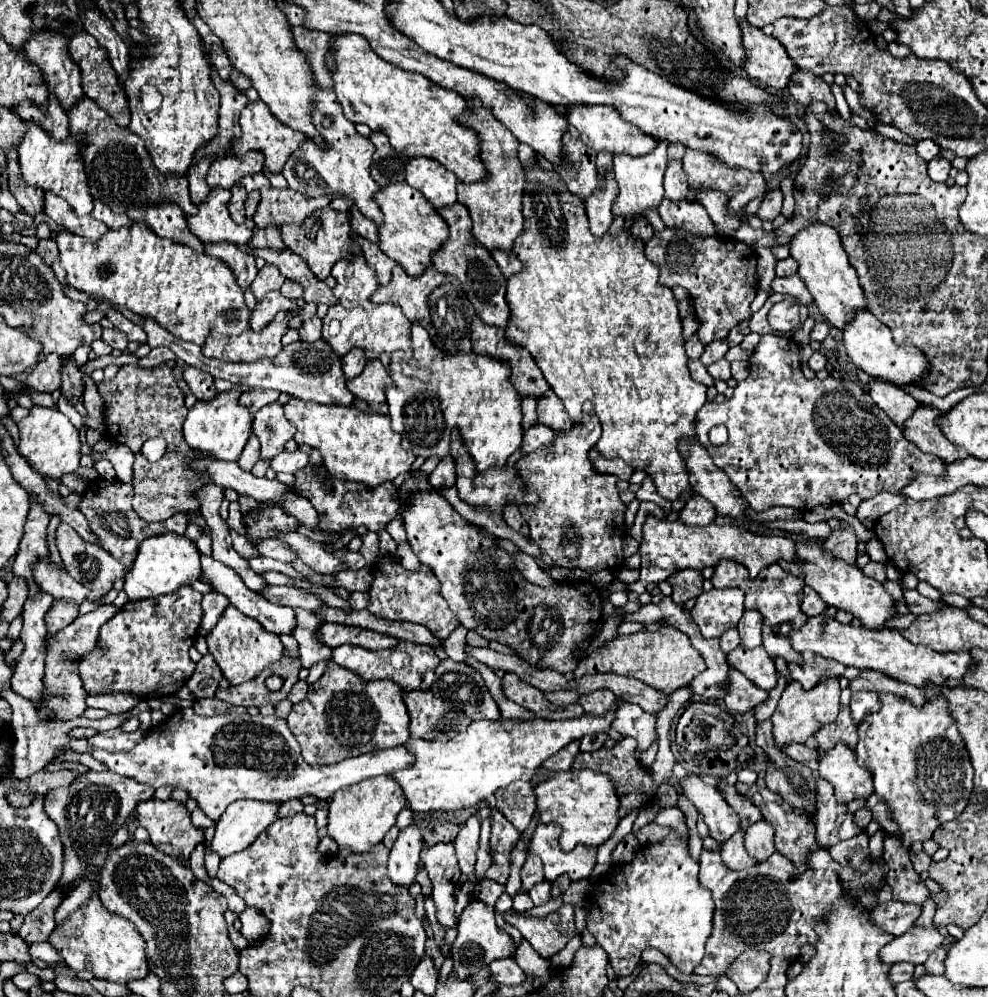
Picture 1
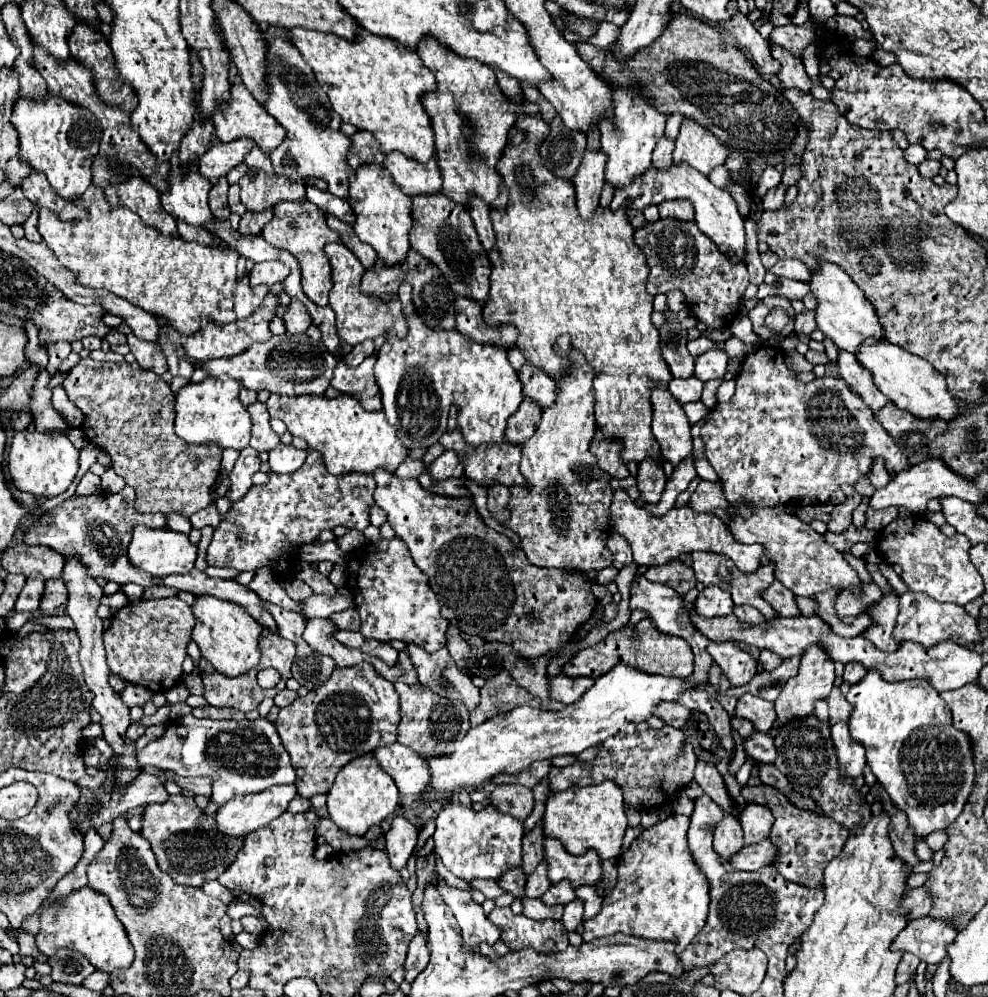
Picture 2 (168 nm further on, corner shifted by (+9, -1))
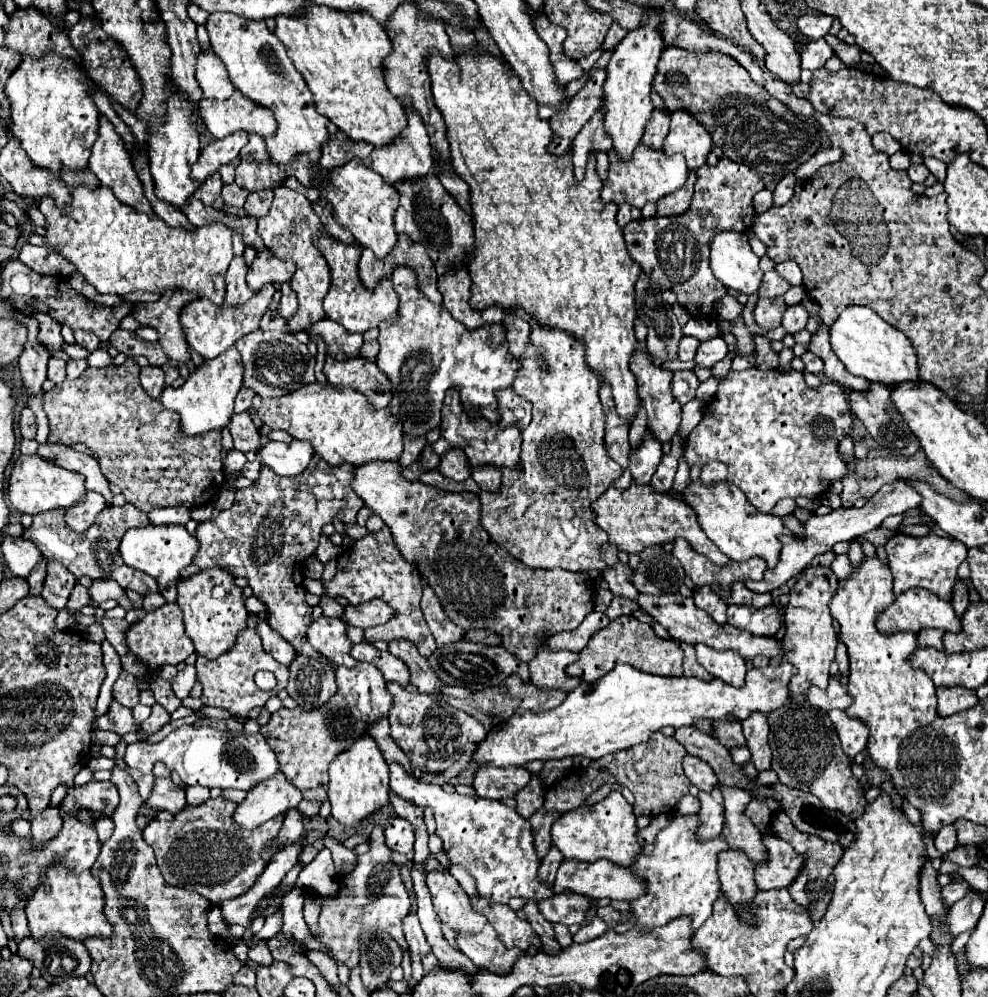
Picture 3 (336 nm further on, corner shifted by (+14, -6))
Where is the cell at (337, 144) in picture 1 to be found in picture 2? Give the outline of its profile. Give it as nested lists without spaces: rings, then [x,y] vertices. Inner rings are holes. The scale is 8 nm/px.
[[[265,34],[265,40],[271,48],[267,54],[267,82],[271,98],[265,104],[265,110],[287,130],[285,142],[271,152],[275,174],[285,176],[289,180],[321,178],[329,184],[331,194],[339,198],[349,198],[347,190],[349,176],[353,174],[353,170],[349,170],[347,154],[349,146],[353,144],[351,138],[347,138],[339,130],[341,116],[333,112],[327,94],[315,80],[313,70],[301,58],[301,52],[285,36]]]

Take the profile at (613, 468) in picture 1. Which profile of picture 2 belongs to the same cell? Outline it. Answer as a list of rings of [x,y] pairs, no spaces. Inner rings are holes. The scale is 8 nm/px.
[[[595,434],[593,442],[591,442],[591,452],[597,456],[597,464],[605,472],[609,472],[613,478],[627,478],[629,470],[621,462],[621,456],[619,456],[619,448],[621,446],[617,442],[607,442],[601,436],[603,434]]]

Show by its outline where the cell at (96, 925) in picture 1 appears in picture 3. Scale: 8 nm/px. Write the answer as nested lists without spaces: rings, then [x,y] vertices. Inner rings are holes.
[[[54,863],[44,873],[42,883],[32,893],[26,905],[26,915],[28,915],[28,925],[34,939],[40,939],[48,931],[60,931],[70,939],[82,941],[82,937],[112,935],[112,927],[106,921],[102,909],[104,909],[104,895],[100,889],[100,879],[96,879],[90,873],[90,869],[82,873],[74,873],[74,871],[68,871],[62,863]]]

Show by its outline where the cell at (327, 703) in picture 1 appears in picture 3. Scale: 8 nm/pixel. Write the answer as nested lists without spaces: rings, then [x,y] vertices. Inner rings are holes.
[[[358,663],[352,669],[338,667],[336,679],[338,691],[326,703],[326,707],[314,711],[304,711],[300,707],[280,707],[276,713],[272,713],[270,721],[260,727],[266,743],[276,753],[280,771],[290,783],[294,783],[302,791],[304,799],[326,801],[328,765],[332,763],[332,759],[348,749],[356,737],[364,735],[370,723],[386,717],[392,709],[392,695],[388,695],[386,681],[372,663]]]

